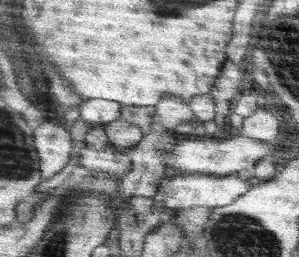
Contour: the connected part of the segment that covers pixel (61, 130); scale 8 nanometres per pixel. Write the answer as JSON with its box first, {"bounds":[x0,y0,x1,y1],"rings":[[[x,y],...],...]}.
{"bounds":[35,117,74,180],"rings":[[[52,117],[36,129],[35,137],[43,176],[50,180],[70,164],[74,140],[70,136],[69,126],[61,120],[52,120]]]}

